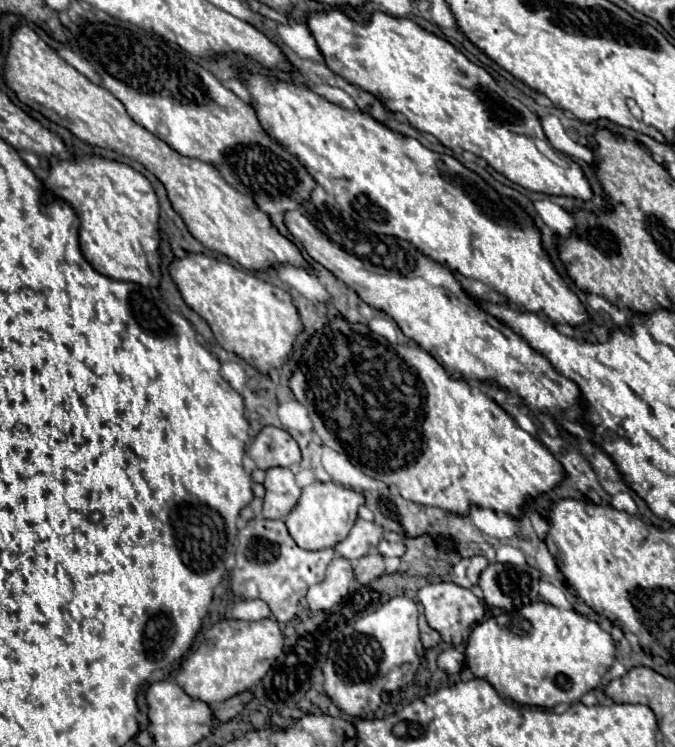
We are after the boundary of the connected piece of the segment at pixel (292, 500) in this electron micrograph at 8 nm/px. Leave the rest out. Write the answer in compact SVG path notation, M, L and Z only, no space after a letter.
M274 467L266 471L264 481L266 497L264 497L264 511L266 519L282 519L286 517L298 503L302 489L294 481L294 473L284 467Z

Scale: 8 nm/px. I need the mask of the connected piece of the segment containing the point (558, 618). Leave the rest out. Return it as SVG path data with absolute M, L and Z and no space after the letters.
M530 603L518 611L510 611L510 613L504 613L500 617L490 617L486 621L482 621L480 625L476 625L476 629L470 633L470 639L466 642L465 646L465 664L468 668L472 669L472 673L480 679L488 679L488 683L500 693L502 691L502 697L508 697L520 705L536 705L536 707L546 707L546 709L552 709L554 705L558 703L574 703L578 701L584 693L596 689L602 681L602 677L606 675L606 671L612 667L616 659L616 641L610 637L610 633L606 633L596 621L588 621L584 619L580 613L576 613L574 609L558 609L550 603Z

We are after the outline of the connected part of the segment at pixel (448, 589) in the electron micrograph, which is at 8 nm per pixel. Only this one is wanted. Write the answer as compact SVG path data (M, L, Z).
M428 583L424 585L420 591L418 591L418 601L422 603L424 607L424 615L426 615L426 621L430 627L434 627L440 635L442 635L442 641L444 643L454 643L458 645L462 641L462 635L466 629L470 629L472 625L480 623L486 615L484 611L484 605L482 601L470 591L470 589L464 589L456 583Z

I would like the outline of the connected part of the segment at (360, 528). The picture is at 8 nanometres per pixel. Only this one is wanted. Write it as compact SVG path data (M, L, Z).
M358 519L356 525L352 527L350 535L342 543L338 543L336 549L348 561L358 561L360 557L376 551L376 545L380 543L382 535L384 535L384 529L380 525Z

